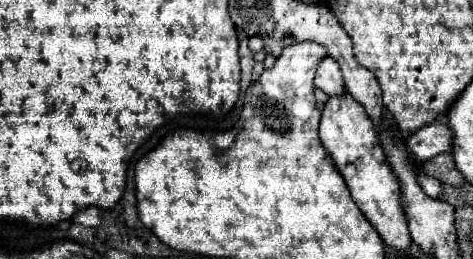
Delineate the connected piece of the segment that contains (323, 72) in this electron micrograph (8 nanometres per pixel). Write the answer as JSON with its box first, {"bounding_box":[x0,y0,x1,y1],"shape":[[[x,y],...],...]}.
{"bounding_box":[314,55,344,95],"shape":[[[330,55],[322,57],[320,63],[318,63],[316,77],[314,77],[314,87],[322,89],[326,95],[340,95],[344,91],[342,73],[340,73],[336,61]]]}

